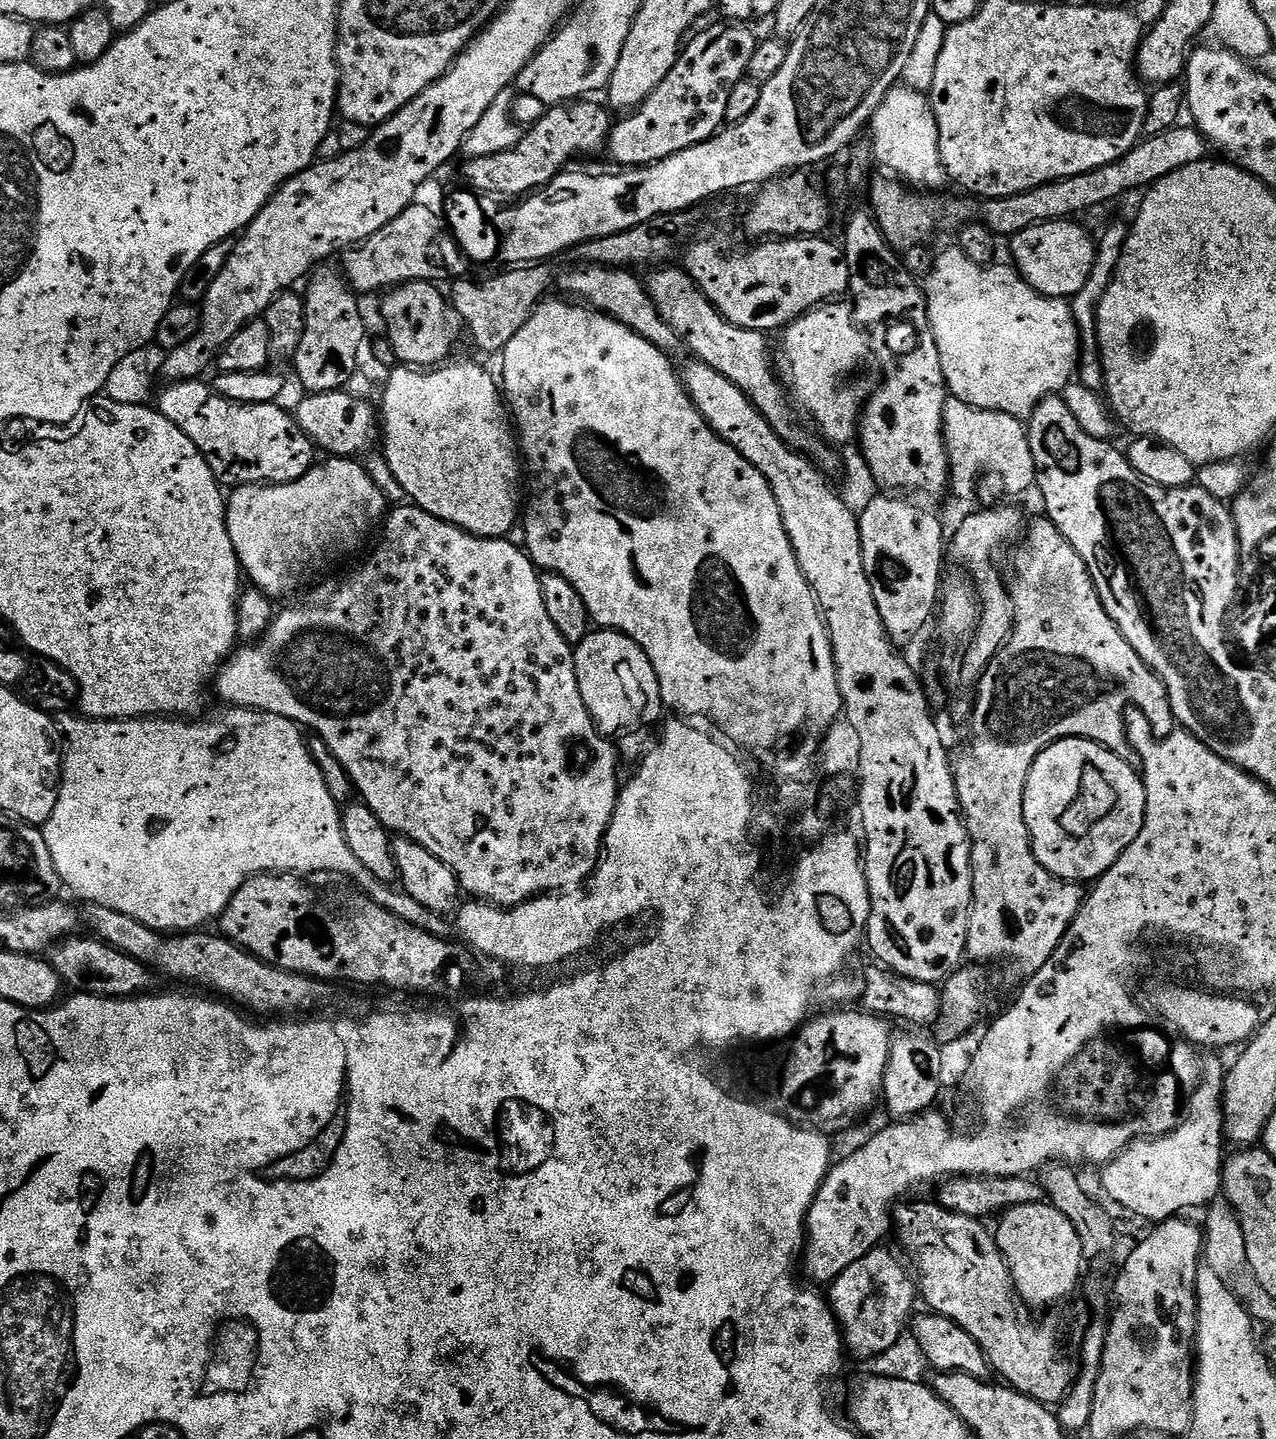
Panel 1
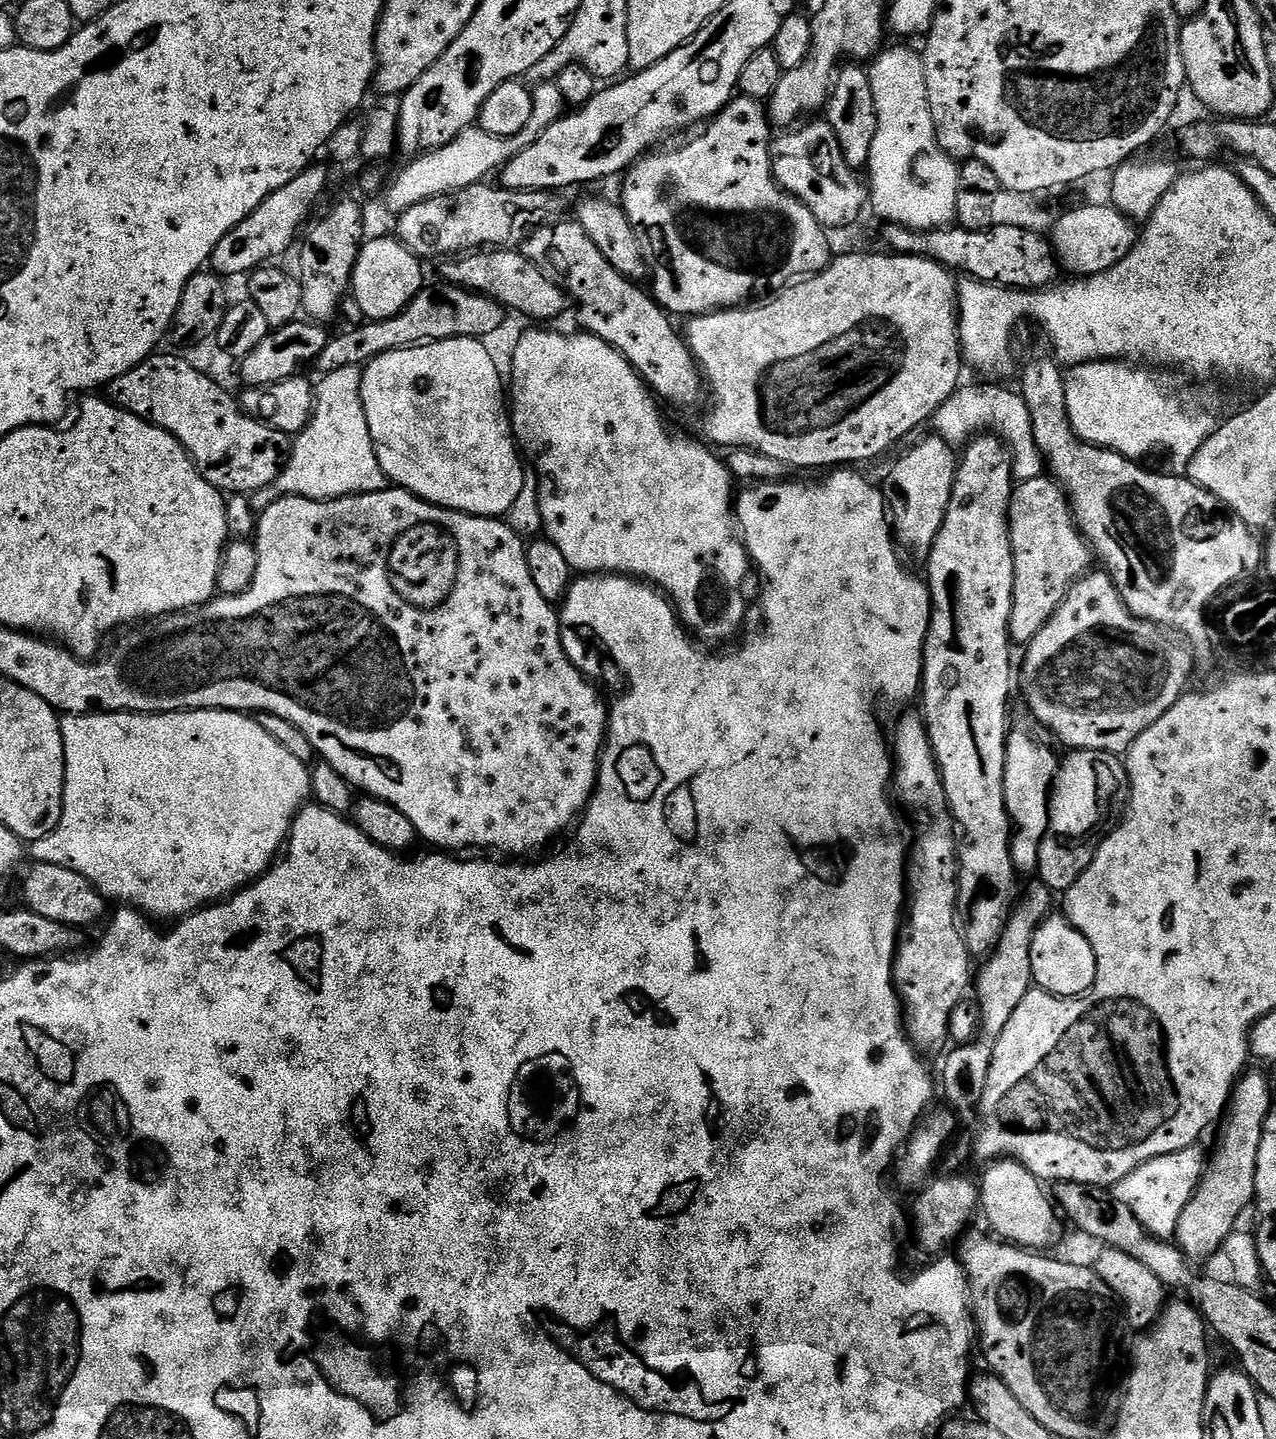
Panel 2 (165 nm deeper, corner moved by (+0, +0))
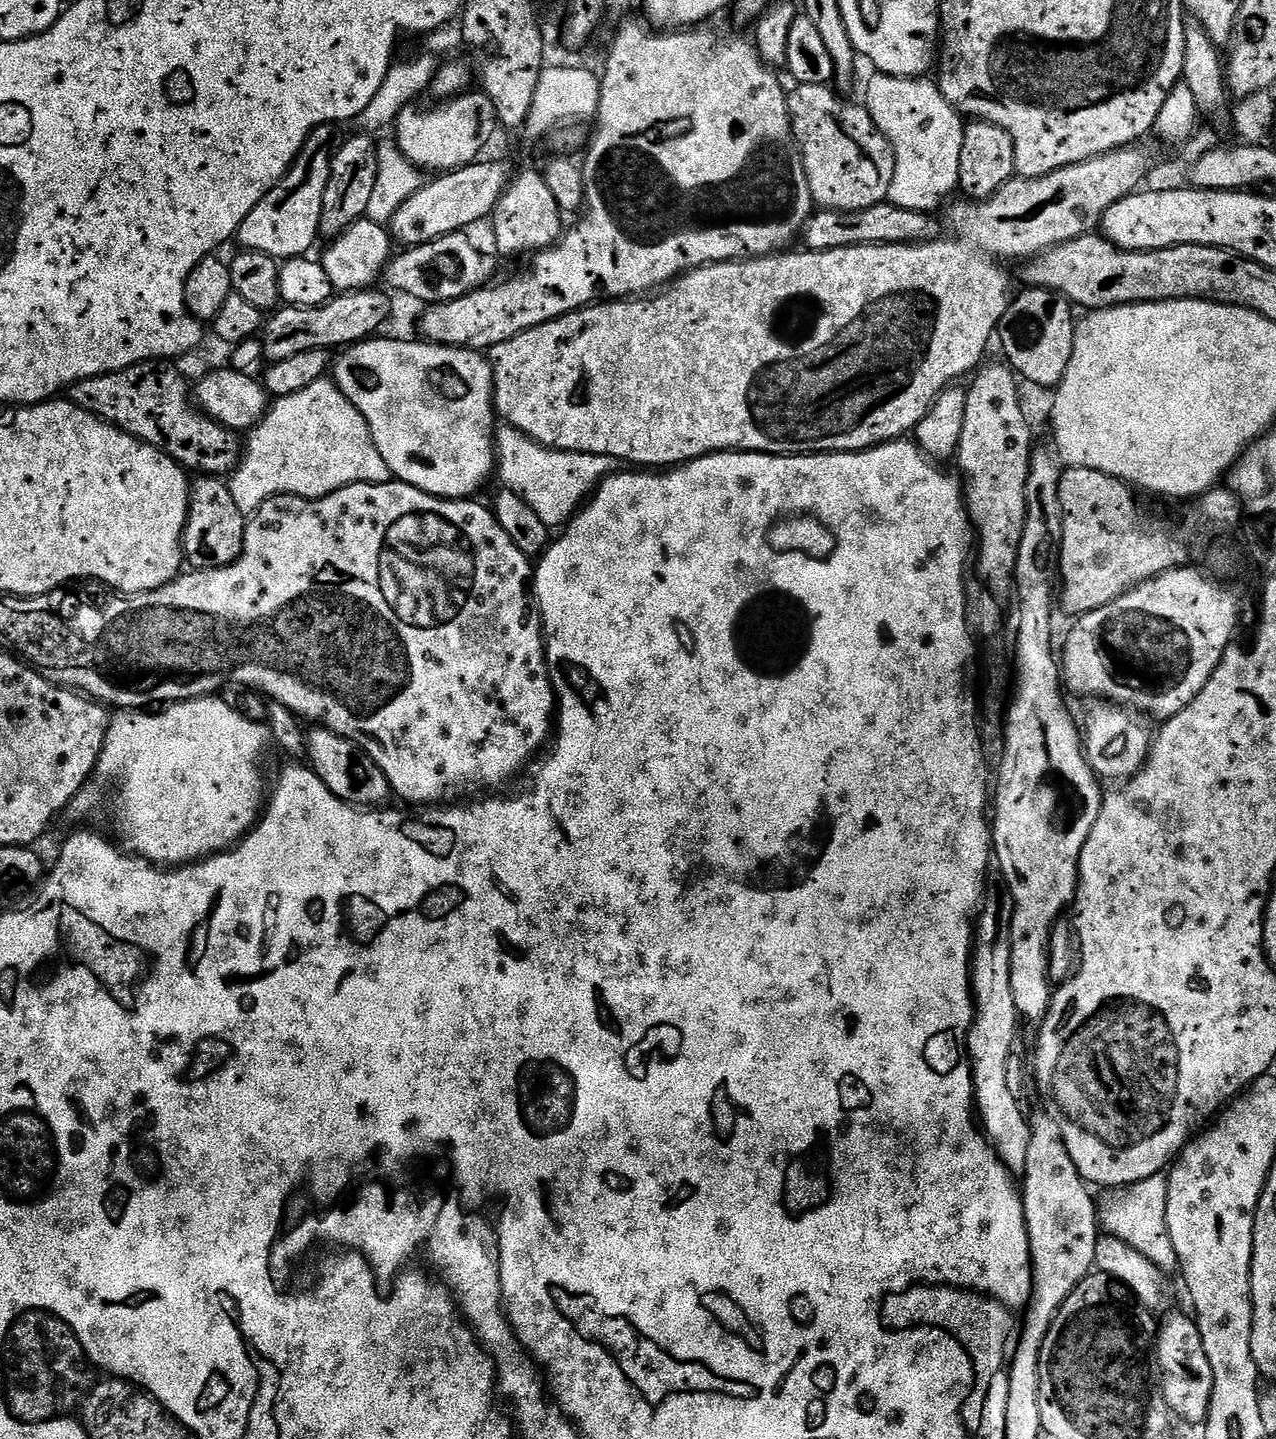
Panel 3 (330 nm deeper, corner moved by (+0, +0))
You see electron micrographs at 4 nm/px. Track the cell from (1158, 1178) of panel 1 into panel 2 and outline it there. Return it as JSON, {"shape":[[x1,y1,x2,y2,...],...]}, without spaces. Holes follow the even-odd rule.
{"shape":[[1192,1145,1186,1150,1148,1160,1113,1187,1115,1197,1130,1207,1144,1228,1158,1239,1168,1240,1175,1235,1178,1218,1203,1179,1206,1158,1199,1148]]}

